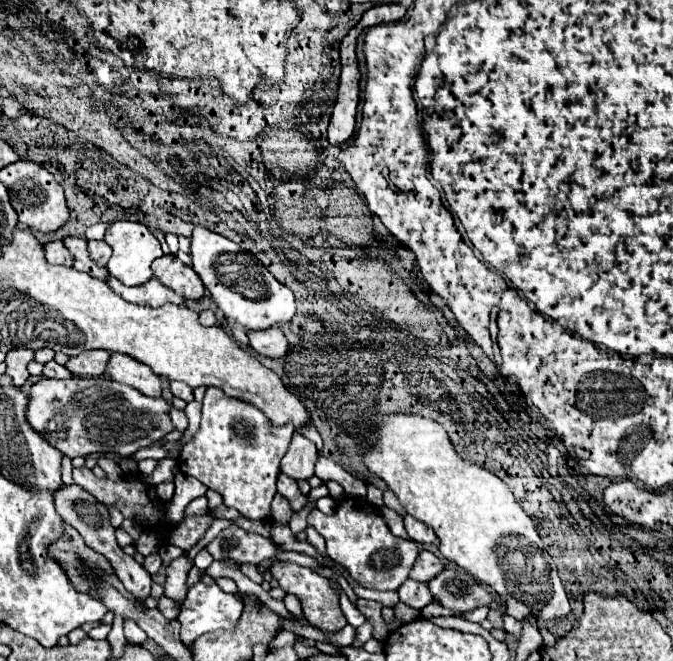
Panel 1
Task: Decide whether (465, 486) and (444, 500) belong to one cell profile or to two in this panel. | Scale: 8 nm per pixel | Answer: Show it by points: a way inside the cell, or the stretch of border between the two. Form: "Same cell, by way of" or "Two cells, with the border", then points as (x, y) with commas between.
Same cell, by way of (456, 494)

